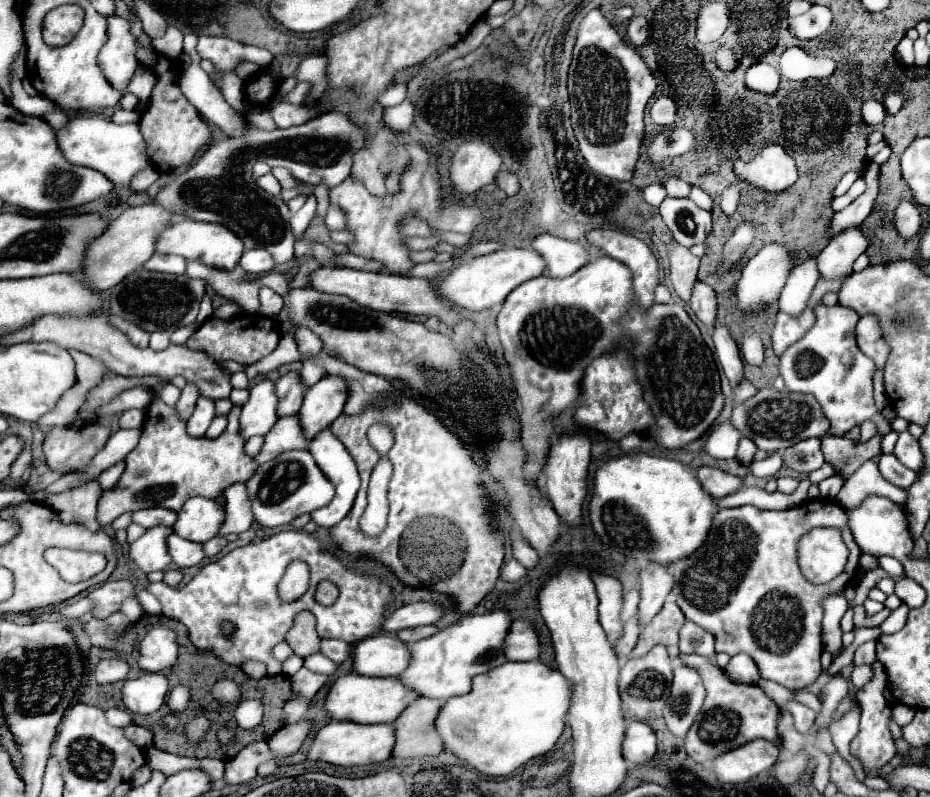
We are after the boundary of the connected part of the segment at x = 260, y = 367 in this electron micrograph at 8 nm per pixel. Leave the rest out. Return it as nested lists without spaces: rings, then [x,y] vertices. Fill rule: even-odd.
[[[285,335],[285,337],[281,337],[279,347],[273,353],[269,353],[261,361],[247,367],[247,377],[253,379],[261,373],[269,373],[269,371],[273,371],[285,363],[293,363],[293,361],[299,361],[299,349],[297,349],[297,343],[293,341],[293,337]]]

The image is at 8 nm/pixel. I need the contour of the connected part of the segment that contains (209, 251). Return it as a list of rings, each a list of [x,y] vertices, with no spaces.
[[[185,219],[185,221],[179,221],[177,225],[167,227],[161,233],[157,243],[157,253],[173,253],[185,259],[203,259],[205,265],[233,271],[243,255],[243,241],[239,241],[239,237],[235,237],[235,233],[231,233],[231,229],[227,229],[225,225]]]

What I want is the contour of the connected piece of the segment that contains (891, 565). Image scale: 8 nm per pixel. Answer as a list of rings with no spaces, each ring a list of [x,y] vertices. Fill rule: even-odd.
[[[887,555],[879,557],[879,567],[884,569],[891,577],[898,577],[904,573],[901,563],[895,557],[887,557]]]

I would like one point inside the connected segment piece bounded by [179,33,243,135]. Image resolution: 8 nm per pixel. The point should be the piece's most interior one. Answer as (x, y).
(196, 86)

